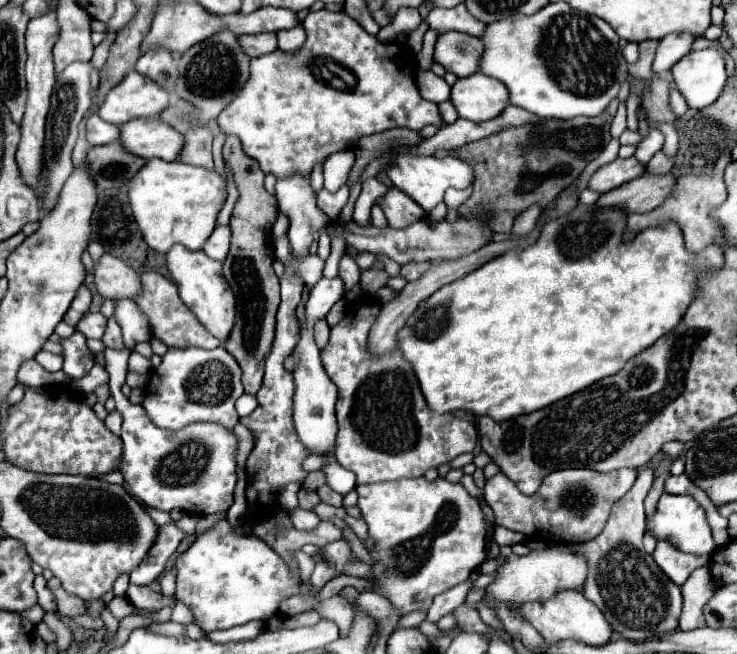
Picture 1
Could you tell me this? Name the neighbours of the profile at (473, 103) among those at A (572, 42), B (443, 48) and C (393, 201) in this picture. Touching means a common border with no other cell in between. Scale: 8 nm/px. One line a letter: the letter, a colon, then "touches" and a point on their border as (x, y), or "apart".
A: touches (499, 81)
B: touches (468, 75)
C: apart

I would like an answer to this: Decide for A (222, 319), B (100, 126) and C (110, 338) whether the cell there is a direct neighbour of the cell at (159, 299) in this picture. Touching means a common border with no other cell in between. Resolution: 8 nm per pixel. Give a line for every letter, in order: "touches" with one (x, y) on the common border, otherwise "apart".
A: touches (192, 311)
B: apart
C: apart

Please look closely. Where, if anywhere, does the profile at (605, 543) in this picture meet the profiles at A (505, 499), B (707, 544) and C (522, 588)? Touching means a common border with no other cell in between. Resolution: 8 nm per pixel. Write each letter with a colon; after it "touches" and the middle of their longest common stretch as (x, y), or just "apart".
A: touches (611, 508)
B: touches (645, 523)
C: touches (587, 567)

